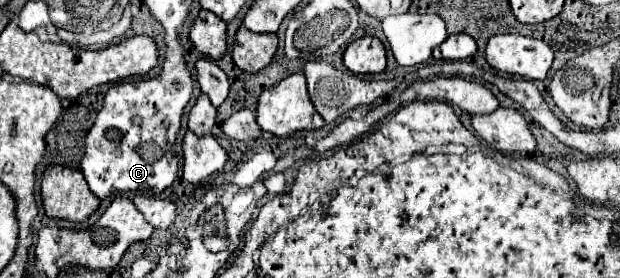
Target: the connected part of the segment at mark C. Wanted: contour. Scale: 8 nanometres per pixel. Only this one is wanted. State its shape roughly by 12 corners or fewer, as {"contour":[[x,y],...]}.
{"contour":[[168,30],[160,76],[106,92],[80,162],[98,200],[134,196],[152,228],[176,206],[174,144],[192,96]]}

